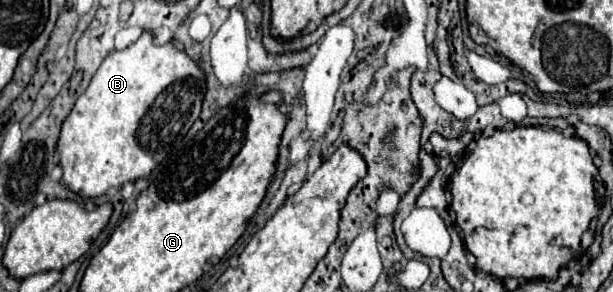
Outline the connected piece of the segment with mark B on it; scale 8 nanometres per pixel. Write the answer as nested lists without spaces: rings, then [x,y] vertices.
[[[143,32],[141,38],[125,50],[111,52],[61,124],[57,140],[59,166],[63,168],[61,182],[81,198],[97,198],[109,188],[121,188],[125,182],[149,178],[155,166],[161,164],[161,160],[177,142],[181,142],[191,124],[199,118],[205,88],[205,74],[197,62],[193,62],[183,50],[175,50],[171,42],[155,46],[149,32]]]

